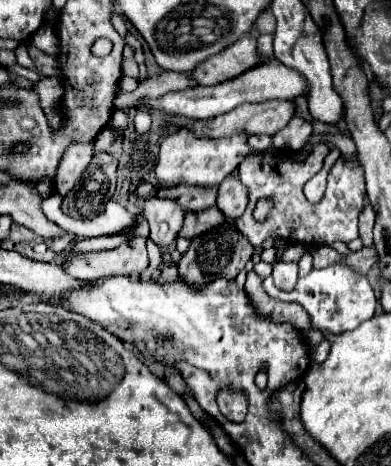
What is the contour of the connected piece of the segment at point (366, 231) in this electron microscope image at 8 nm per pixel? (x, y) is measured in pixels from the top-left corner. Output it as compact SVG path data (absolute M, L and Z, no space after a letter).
M366 205L366 209L360 213L360 239L366 247L372 245L372 227L374 227L374 211L370 205Z

